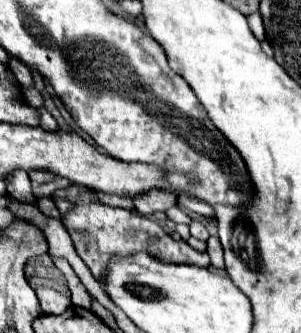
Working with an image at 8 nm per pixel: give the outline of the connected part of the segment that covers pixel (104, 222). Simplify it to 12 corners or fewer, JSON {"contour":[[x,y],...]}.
{"contour":[[80,194],[64,214],[78,256],[102,280],[112,254],[148,250],[210,266],[158,222]]}

